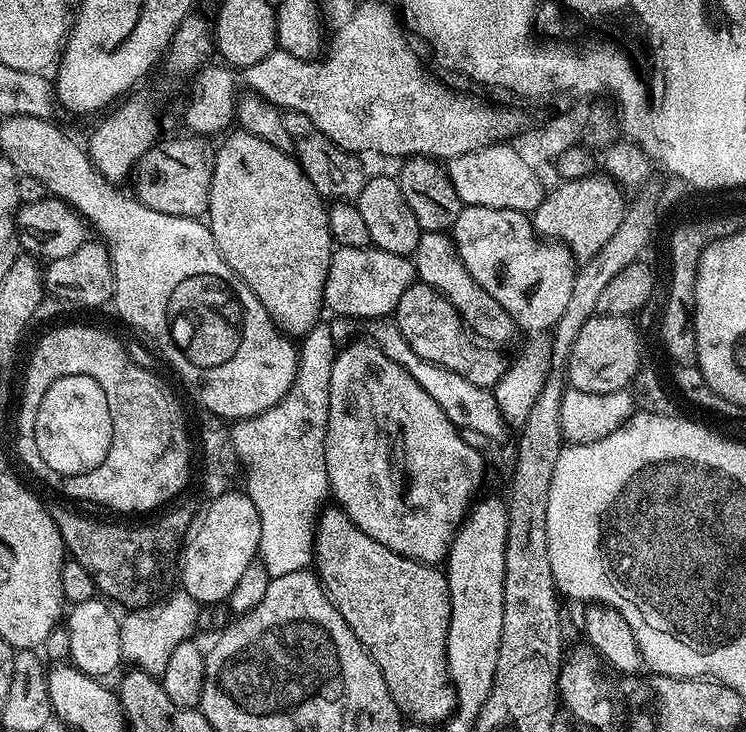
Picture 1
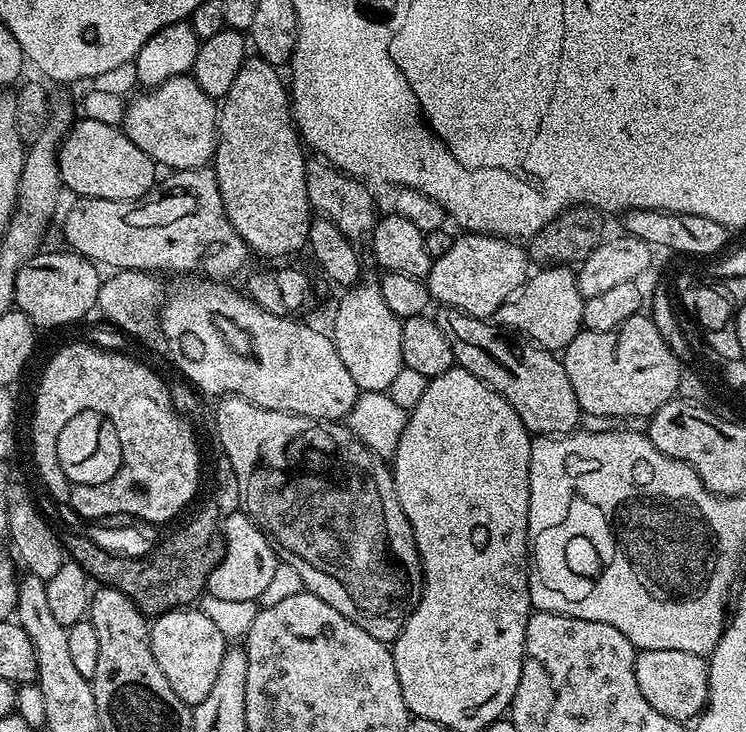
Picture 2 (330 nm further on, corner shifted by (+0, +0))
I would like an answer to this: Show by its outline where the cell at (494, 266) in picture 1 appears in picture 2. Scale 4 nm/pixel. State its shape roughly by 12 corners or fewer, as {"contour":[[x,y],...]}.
{"contour":[[460,234],[426,278],[437,305],[495,317],[524,283],[527,251]]}

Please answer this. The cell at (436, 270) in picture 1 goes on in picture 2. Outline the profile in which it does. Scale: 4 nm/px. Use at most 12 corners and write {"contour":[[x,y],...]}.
{"contour":[[457,308],[435,310],[453,361],[529,433],[582,413],[564,361]]}

